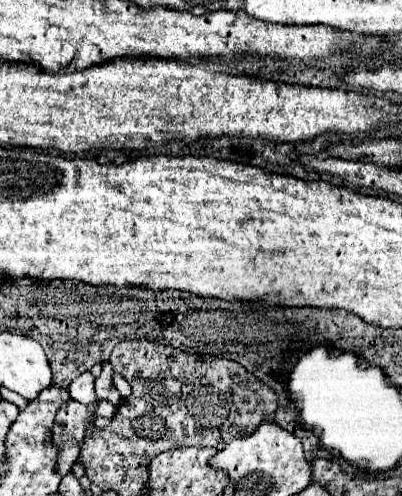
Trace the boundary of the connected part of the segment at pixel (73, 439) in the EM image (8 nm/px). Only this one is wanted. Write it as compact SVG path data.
M69 401L61 411L57 411L57 419L53 425L53 441L57 449L61 449L61 459L57 459L57 471L65 477L73 463L79 457L79 447L85 437L85 429L89 425L91 415L95 413L97 405L83 405L79 401Z

